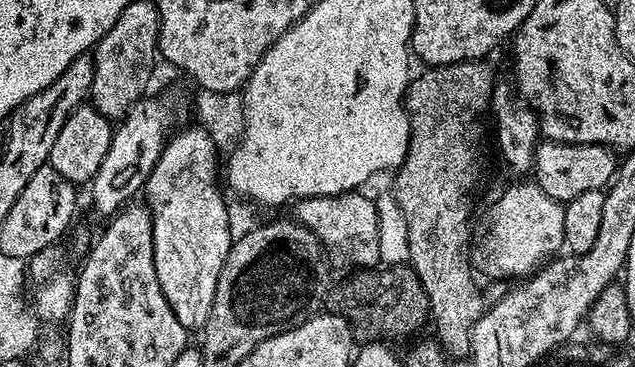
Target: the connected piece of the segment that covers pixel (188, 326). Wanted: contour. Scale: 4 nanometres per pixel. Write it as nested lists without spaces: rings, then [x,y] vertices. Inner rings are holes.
[[[200,125],[182,126],[176,133],[170,134],[159,161],[155,161],[155,169],[147,177],[143,188],[143,202],[149,208],[153,218],[153,248],[155,249],[155,277],[159,277],[159,289],[163,289],[163,297],[167,297],[167,305],[171,305],[171,313],[179,320],[179,325],[190,333],[200,332],[207,325],[207,317],[211,317],[211,305],[215,301],[215,285],[219,285],[219,273],[223,273],[223,265],[227,261],[227,253],[233,248],[235,232],[229,228],[229,207],[221,196],[221,187],[217,184],[219,167],[217,171],[217,152],[219,146]]]

